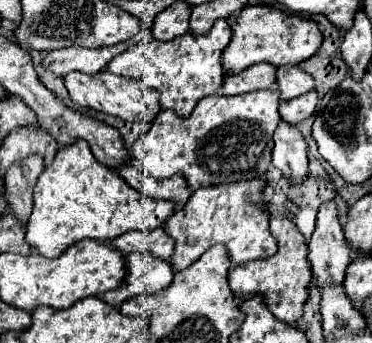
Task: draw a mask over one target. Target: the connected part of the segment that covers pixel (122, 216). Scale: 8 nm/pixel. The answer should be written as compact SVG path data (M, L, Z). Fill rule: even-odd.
M84 139L62 147L52 165L48 165L34 187L34 211L28 219L26 241L46 257L58 257L68 245L82 239L110 241L122 231L160 227L174 215L172 201L152 199L126 185L110 167L96 161Z

